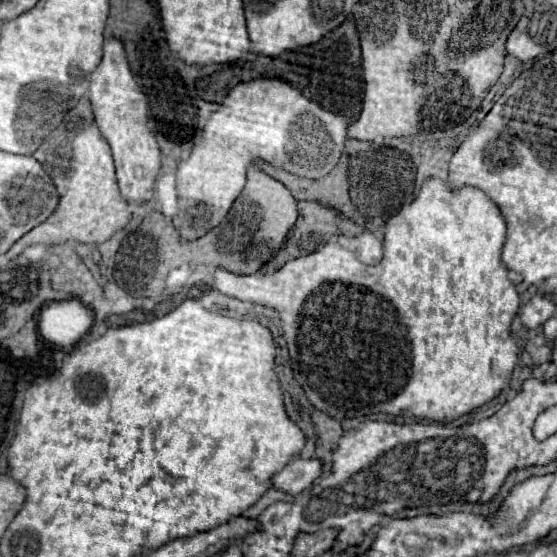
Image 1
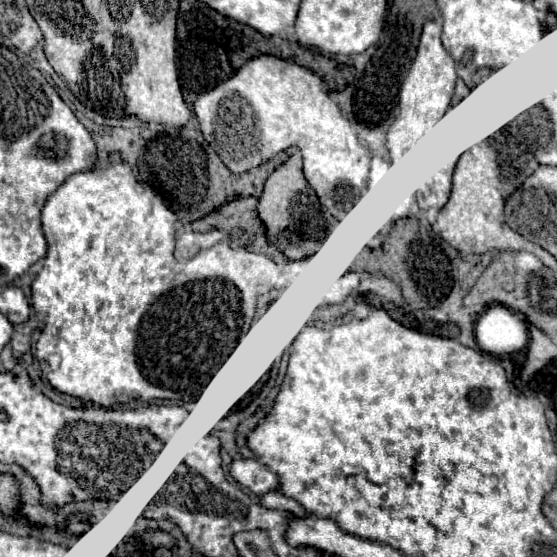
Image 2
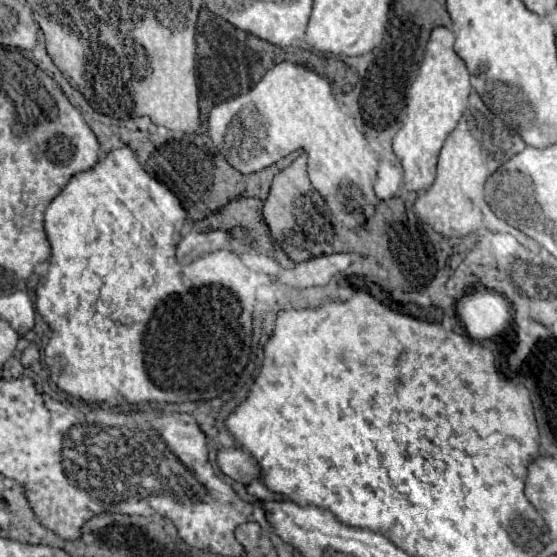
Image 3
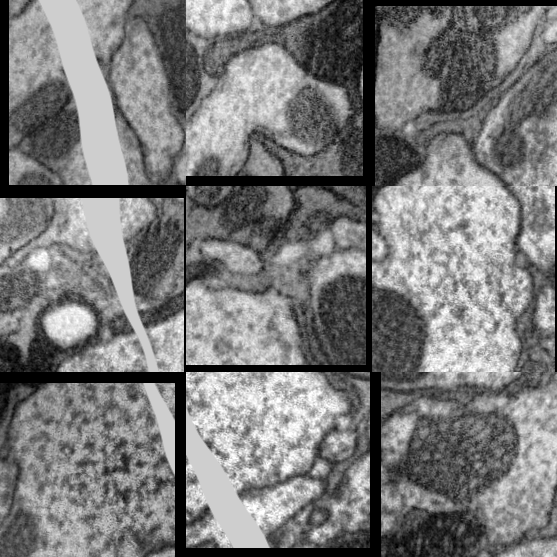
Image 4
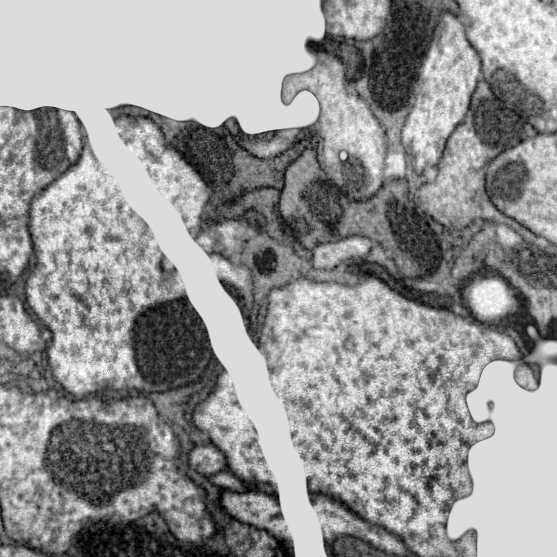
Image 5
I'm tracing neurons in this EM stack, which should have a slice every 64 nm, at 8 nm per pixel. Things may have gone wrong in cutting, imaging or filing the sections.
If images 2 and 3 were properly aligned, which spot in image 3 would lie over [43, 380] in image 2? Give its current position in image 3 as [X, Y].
[50, 387]

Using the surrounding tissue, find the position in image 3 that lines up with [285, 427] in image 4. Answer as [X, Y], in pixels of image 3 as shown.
[279, 440]

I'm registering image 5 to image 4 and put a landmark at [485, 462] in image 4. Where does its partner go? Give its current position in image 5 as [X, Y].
[75, 472]

